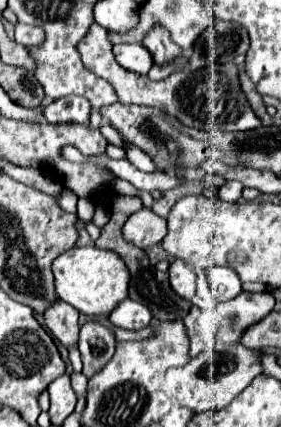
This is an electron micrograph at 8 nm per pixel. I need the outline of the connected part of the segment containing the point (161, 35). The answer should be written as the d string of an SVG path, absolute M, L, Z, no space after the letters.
M154 25L154 27L146 33L142 45L152 53L156 65L164 65L164 63L176 59L176 57L182 53L182 49L170 39L168 29L164 29L162 25Z

